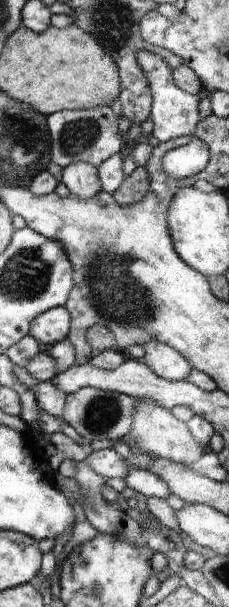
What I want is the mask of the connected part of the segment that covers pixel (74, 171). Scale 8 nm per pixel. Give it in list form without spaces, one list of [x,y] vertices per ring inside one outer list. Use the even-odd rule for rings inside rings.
[[[87,161],[70,164],[62,170],[63,184],[70,194],[80,199],[90,199],[102,190],[102,181],[98,175],[98,167]]]

